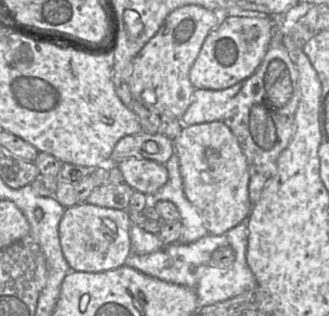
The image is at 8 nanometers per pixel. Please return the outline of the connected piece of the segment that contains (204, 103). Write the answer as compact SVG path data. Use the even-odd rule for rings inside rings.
M239 82L223 90L194 89L191 103L180 121L184 126L223 121L225 104L241 90L243 84Z

